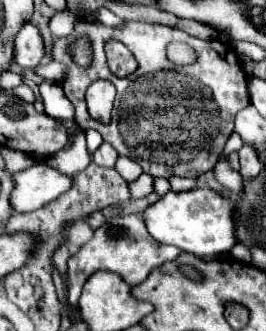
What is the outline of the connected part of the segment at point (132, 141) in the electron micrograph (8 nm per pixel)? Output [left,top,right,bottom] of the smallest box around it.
[50,18,250,178]

